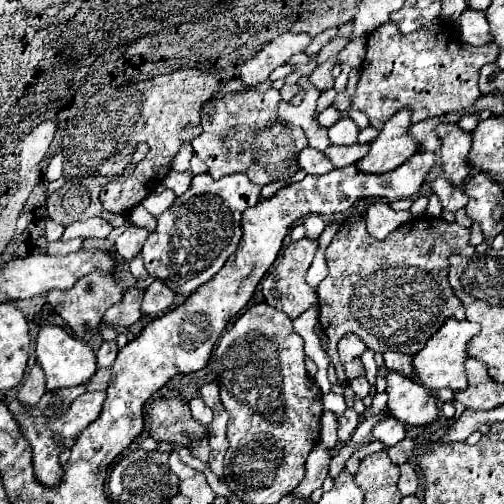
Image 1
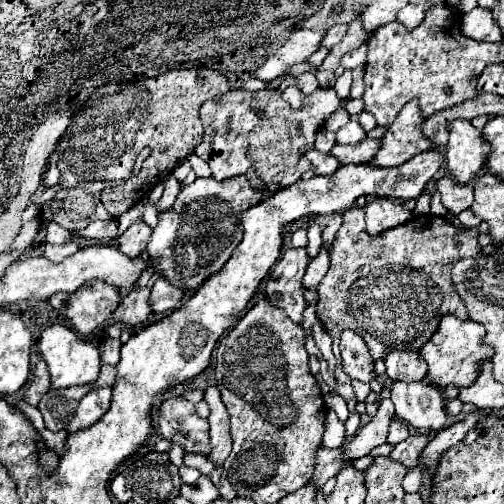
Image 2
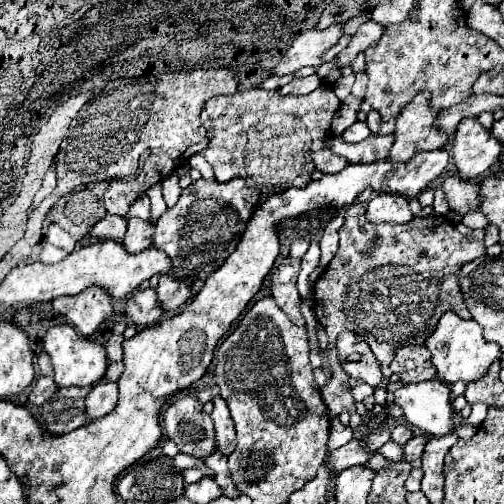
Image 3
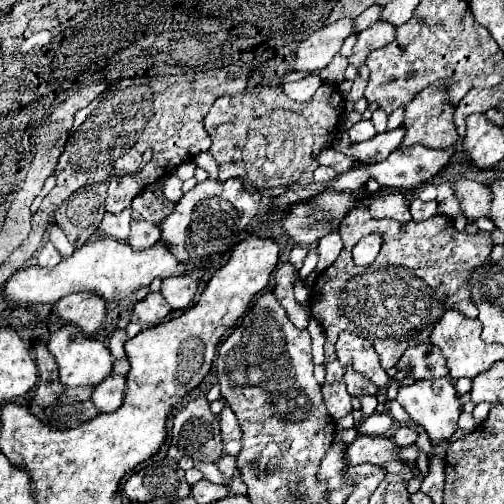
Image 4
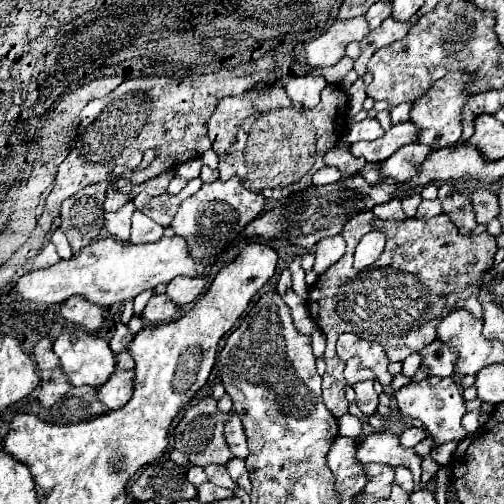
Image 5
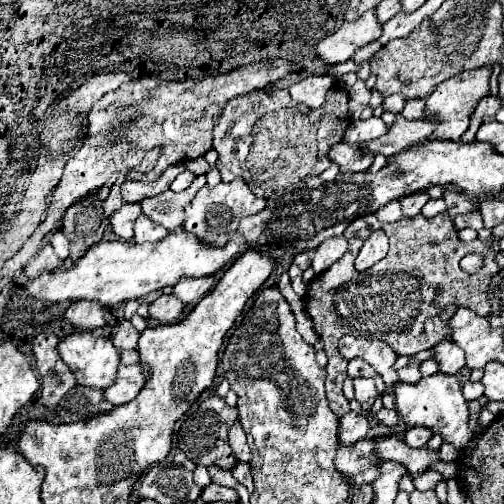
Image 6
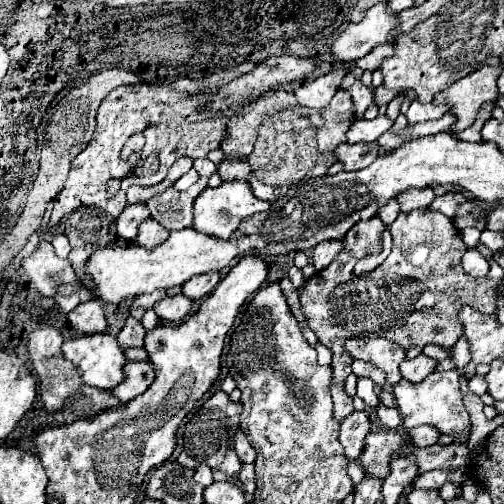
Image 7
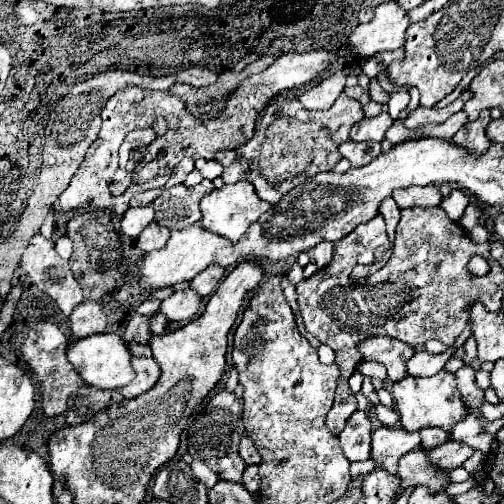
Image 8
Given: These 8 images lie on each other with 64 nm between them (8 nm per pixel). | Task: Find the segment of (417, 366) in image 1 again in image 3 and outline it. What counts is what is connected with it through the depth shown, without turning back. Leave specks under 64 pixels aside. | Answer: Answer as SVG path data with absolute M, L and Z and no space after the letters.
M446 312L440 318L434 334L426 340L426 348L432 354L436 378L444 384L454 384L458 380L468 384L468 382L480 380L480 376L484 376L488 366L500 358L500 348L496 348L496 344L490 344L484 340L484 334L482 334L482 328L478 322L464 320L464 318L456 316L454 312Z

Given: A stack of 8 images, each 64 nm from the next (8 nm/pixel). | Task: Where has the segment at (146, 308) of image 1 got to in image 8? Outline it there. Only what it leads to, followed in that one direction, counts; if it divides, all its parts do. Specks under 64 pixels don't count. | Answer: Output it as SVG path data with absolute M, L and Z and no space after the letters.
M210 266L206 268L204 272L200 272L192 282L190 282L190 288L198 294L198 296L210 296L216 286L222 282L222 276L224 276L224 270L220 266Z

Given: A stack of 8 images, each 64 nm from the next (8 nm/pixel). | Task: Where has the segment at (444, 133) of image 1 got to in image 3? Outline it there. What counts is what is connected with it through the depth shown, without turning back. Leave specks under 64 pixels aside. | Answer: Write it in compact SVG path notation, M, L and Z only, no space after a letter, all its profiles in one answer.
M462 118L452 138L450 156L460 178L472 180L498 162L500 144L476 118Z

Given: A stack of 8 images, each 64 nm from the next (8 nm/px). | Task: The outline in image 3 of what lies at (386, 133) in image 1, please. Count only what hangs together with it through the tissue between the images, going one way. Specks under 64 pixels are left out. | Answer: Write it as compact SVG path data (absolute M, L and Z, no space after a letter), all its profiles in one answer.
M416 94L414 100L396 118L394 144L388 152L390 162L408 162L420 150L438 150L448 136L434 126L436 110L428 108L428 94Z

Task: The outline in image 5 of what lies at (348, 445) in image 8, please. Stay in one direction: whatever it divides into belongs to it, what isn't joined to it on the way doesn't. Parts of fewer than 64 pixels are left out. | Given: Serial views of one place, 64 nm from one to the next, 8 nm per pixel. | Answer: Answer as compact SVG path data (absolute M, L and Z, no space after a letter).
M346 414L346 416L338 418L338 428L340 428L342 436L350 436L350 438L356 438L362 432L360 420L356 416L352 416L352 414Z

